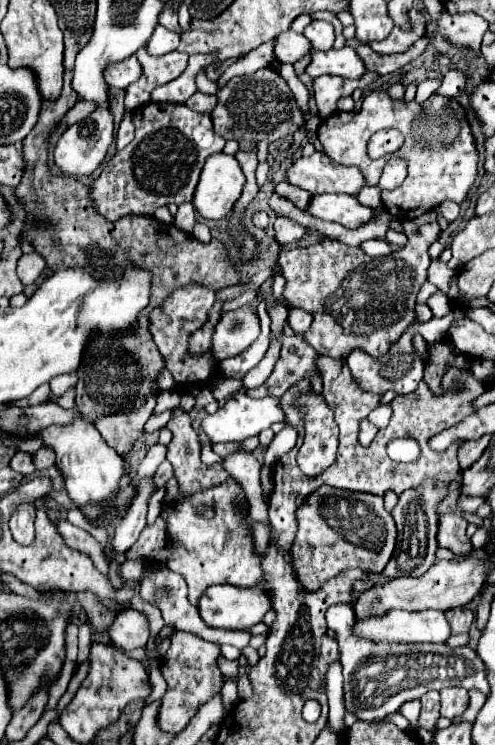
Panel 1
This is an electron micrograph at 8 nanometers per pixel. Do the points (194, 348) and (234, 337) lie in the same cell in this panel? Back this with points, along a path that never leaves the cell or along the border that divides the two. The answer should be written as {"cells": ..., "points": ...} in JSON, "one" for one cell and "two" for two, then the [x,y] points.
{"cells":"two","points":[[208,353],[209,348],[211,348],[211,344],[213,344],[213,334],[215,333],[216,325]]}

